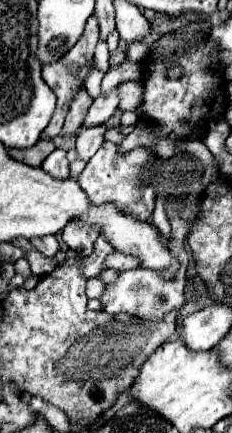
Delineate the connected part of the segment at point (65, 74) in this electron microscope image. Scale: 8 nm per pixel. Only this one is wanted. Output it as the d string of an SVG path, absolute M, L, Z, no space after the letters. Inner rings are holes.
M90 16L90 20L86 22L86 28L84 28L82 38L72 46L72 50L70 50L68 54L64 54L60 62L42 66L42 78L44 78L44 82L54 90L54 94L56 94L56 98L58 98L54 116L52 116L50 124L48 124L46 130L44 130L48 138L54 138L54 136L60 134L60 130L62 130L62 126L64 126L66 112L68 112L68 104L70 104L70 100L76 96L78 88L84 84L84 80L86 80L88 72L90 72L90 62L92 62L92 58L94 58L96 42L98 42L98 22L96 22L96 16Z

